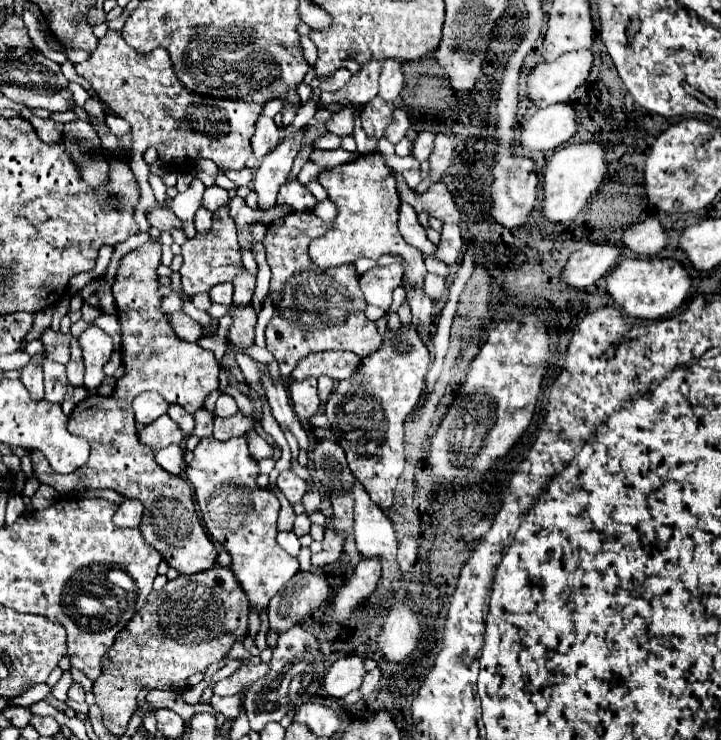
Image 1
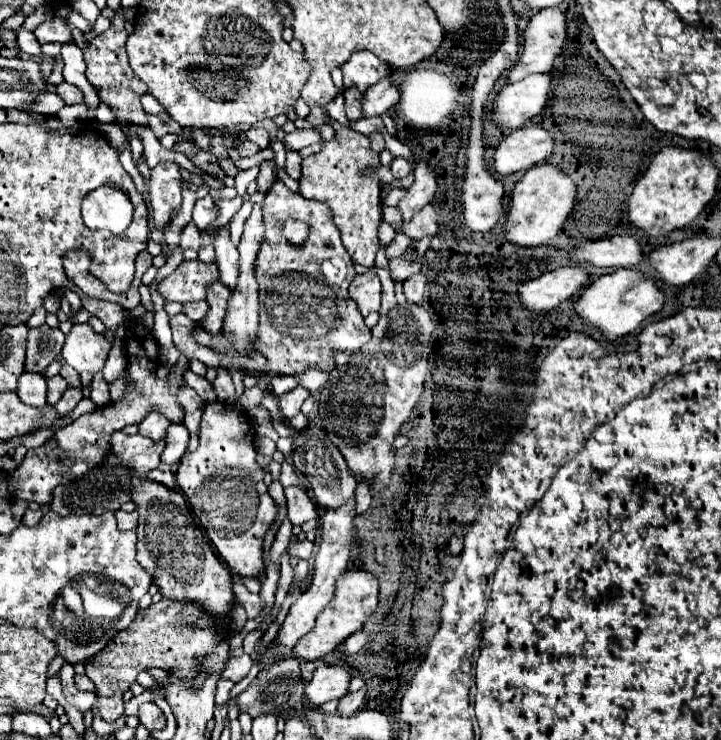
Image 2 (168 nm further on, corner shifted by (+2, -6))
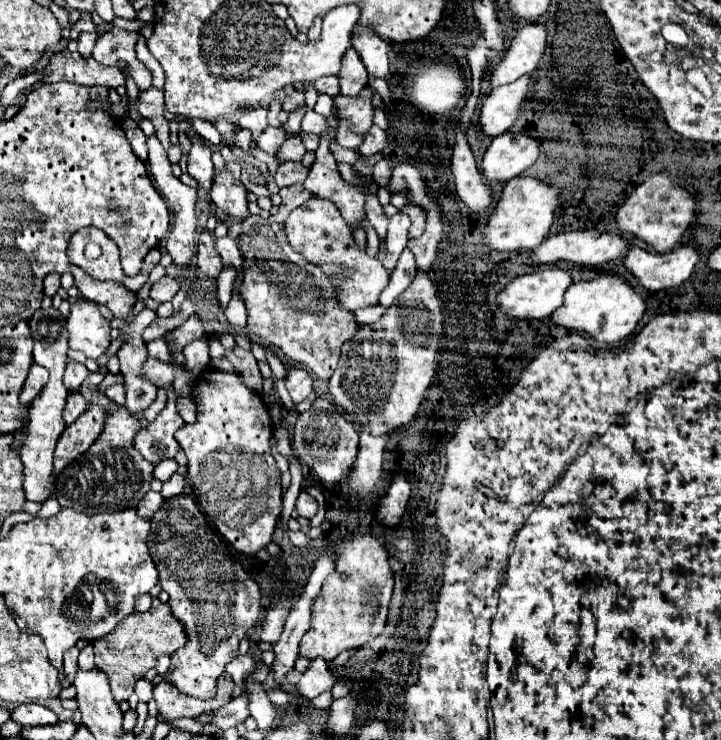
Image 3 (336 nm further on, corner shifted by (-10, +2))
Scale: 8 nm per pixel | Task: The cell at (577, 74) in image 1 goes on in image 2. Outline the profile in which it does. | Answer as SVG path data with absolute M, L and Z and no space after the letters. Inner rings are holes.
M530 74L516 84L504 86L490 104L490 120L498 128L520 128L530 118L542 114L548 98L552 78L550 74Z

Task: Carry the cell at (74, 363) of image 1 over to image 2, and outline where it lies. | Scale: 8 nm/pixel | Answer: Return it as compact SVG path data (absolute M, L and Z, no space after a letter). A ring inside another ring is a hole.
M68 388L64 394L62 394L62 398L56 402L56 412L60 414L60 416L68 416L74 408L76 408L76 404L82 400L82 388Z

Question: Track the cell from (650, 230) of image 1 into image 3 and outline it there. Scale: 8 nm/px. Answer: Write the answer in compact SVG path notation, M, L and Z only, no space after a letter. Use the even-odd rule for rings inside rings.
M582 230L582 232L564 232L564 234L552 234L532 250L532 256L540 264L556 264L560 260L568 260L580 266L598 266L612 260L622 260L630 250L630 242L618 234L606 234L598 230Z

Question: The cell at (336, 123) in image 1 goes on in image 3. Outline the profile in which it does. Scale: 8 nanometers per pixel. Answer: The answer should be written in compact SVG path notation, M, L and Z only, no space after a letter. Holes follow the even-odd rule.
M298 134L290 136L290 138L280 146L280 150L278 150L278 158L282 158L282 160L292 160L292 162L302 160L304 154L306 154L304 140L302 140Z

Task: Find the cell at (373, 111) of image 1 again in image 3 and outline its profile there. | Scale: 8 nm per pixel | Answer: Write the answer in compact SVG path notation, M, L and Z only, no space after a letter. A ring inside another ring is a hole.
M354 48L346 50L338 76L344 96L358 96L360 90L368 84L368 72Z

